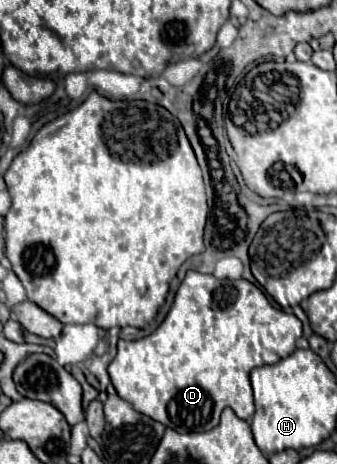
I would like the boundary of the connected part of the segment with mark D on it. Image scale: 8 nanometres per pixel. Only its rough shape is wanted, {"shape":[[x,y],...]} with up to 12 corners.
{"shape":[[189,270],[163,324],[119,340],[133,408],[205,432],[255,412],[249,372],[301,320],[247,280]]}

